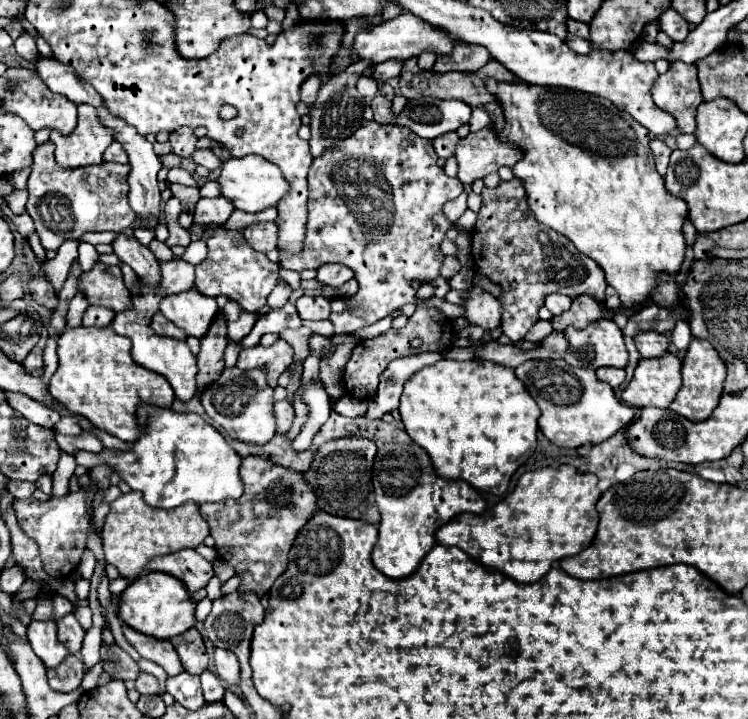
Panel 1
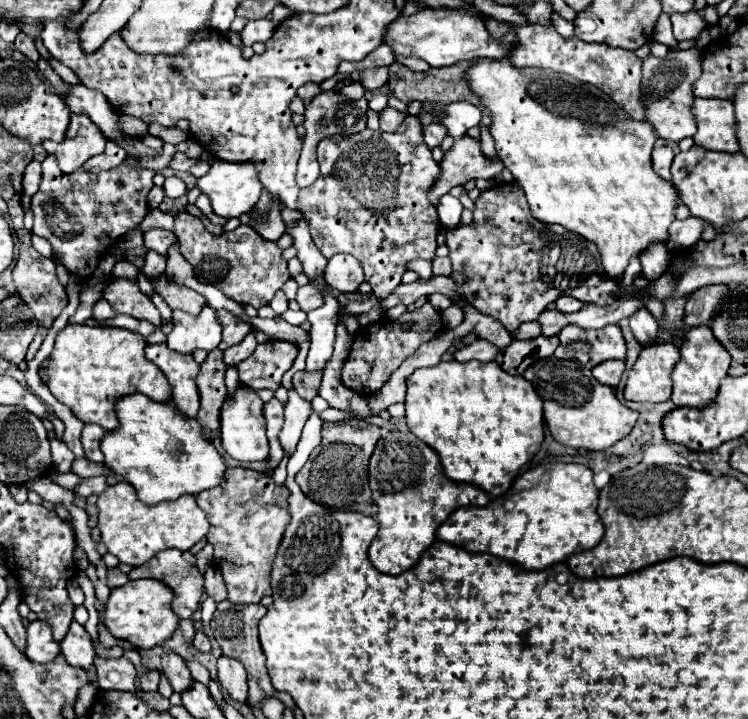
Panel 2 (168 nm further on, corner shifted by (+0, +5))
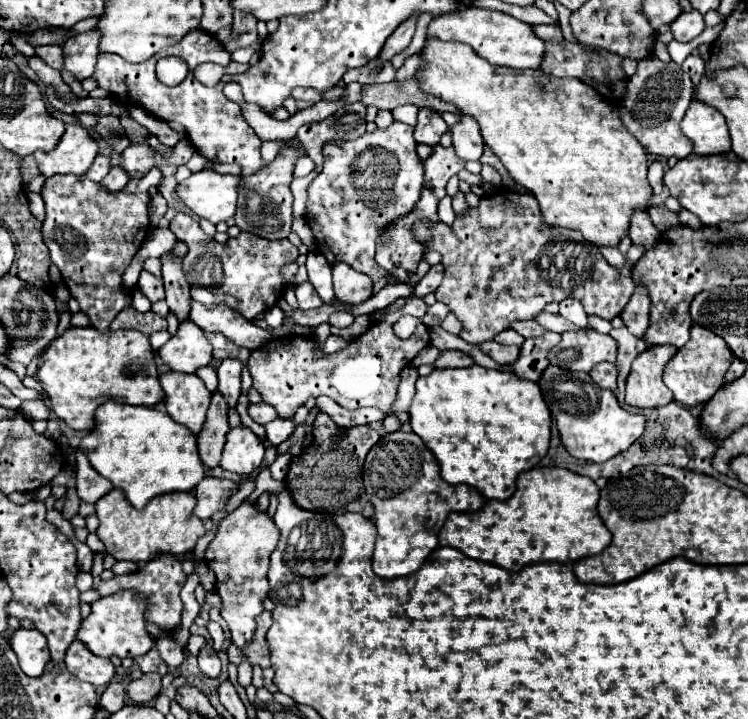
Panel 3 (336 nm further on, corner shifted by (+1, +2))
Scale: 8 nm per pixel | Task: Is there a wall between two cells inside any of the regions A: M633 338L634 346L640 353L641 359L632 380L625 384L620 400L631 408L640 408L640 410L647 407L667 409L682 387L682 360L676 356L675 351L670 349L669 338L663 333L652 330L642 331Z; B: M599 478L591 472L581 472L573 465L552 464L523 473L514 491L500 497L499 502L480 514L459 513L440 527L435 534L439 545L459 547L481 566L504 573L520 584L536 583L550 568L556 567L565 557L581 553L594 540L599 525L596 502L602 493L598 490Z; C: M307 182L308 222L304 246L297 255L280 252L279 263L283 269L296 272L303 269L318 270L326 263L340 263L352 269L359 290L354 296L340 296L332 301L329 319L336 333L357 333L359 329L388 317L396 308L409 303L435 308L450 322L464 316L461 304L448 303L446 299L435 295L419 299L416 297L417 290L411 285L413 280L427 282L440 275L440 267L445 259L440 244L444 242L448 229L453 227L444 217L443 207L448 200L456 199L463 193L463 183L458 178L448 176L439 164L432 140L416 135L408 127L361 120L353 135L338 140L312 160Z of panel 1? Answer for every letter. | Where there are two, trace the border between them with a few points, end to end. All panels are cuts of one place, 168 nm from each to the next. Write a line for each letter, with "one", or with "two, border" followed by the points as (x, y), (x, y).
A: two, border (671, 350), (658, 357), (641, 358)
B: one
C: one

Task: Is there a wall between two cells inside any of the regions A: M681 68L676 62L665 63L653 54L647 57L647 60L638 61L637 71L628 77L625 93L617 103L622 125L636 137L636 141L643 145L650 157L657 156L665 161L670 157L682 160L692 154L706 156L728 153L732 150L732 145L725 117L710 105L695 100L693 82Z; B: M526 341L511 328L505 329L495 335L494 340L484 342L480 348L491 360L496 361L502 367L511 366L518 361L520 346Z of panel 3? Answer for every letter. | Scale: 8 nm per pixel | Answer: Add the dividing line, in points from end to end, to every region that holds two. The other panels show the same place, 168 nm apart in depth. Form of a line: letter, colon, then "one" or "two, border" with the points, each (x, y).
A: two, border (693, 97), (680, 121), (679, 127), (681, 132), (690, 141), (694, 153)
B: two, border (494, 339), (500, 344), (516, 344), (519, 346)

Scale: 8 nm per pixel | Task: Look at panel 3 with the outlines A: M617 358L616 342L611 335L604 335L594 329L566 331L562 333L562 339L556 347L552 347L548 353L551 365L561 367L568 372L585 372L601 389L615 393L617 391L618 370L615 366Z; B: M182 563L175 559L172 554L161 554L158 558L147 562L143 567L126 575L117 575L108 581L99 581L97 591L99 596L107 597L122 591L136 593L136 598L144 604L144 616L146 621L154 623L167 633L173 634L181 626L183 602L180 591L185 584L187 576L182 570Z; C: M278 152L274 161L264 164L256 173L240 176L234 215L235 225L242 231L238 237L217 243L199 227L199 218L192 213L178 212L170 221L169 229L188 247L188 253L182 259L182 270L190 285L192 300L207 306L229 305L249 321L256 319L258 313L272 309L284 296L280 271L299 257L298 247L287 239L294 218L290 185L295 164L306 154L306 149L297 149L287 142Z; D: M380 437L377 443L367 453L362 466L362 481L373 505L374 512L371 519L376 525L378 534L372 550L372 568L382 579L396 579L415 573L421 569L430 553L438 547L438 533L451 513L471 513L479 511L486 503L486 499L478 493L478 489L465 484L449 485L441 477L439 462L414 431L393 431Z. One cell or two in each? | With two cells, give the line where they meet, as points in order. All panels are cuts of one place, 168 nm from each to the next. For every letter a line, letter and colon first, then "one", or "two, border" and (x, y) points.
A: two, border (614, 363), (601, 361), (588, 374)
B: one
C: two, border (242, 231), (245, 230), (272, 239), (286, 238)
D: one

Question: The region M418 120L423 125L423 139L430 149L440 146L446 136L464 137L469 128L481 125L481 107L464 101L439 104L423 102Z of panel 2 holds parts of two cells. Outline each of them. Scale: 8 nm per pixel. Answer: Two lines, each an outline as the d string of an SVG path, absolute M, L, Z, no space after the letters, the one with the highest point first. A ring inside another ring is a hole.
M464 101L439 104L439 102L423 102L418 120L423 126L438 122L445 126L448 135L454 139L464 137L469 128L481 125L481 107Z
M438 122L429 126L423 126L423 139L430 149L440 146L446 136L449 136L448 130Z

